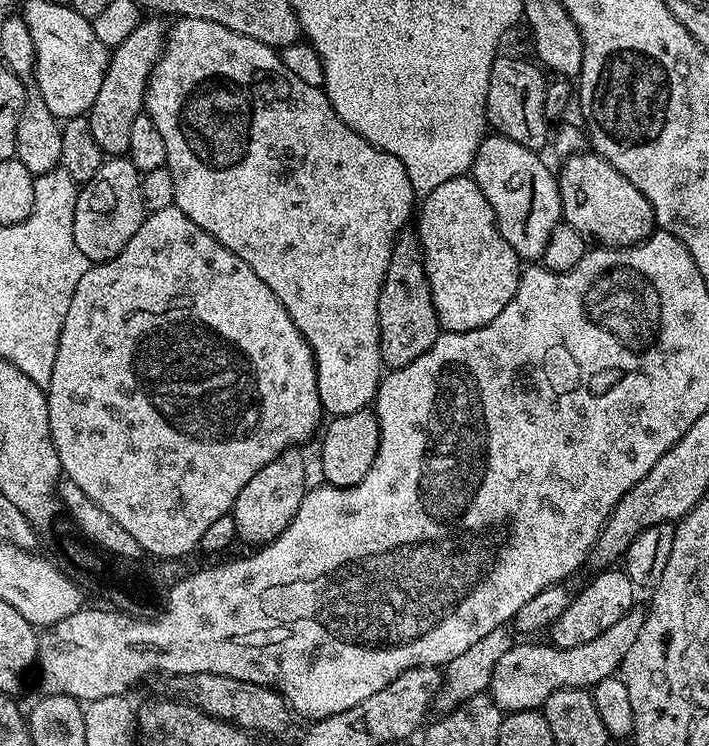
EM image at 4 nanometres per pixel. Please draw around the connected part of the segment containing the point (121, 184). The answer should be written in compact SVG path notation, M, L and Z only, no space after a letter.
M127 157L105 159L94 178L77 191L74 240L90 264L113 260L125 248L146 215L140 173Z

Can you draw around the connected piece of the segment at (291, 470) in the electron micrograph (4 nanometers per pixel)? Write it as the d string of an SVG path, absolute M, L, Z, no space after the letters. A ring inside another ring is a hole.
M293 446L280 452L274 462L266 462L246 486L242 486L238 498L234 502L231 515L236 523L236 535L241 541L263 546L279 538L290 526L294 514L298 514L298 506L302 506L304 493L310 487L308 481L308 468L304 465L304 456L299 447Z

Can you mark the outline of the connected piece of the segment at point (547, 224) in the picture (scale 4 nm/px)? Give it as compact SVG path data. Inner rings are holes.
M488 134L478 146L470 169L472 179L494 210L502 238L510 242L514 254L524 262L536 262L543 257L554 226L562 220L557 177L536 156L539 155L533 149L518 146L510 138Z

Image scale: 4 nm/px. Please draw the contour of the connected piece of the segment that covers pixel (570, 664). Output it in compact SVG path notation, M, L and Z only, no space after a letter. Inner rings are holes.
M634 606L625 616L618 618L610 630L598 634L590 642L582 646L557 648L551 642L545 644L513 643L506 655L494 666L494 674L490 678L488 692L492 701L500 707L501 713L521 712L522 710L543 709L546 698L554 694L554 690L563 688L595 688L598 682L616 676L620 671L622 658L630 651L630 646L638 642L638 633L642 631L645 609Z

